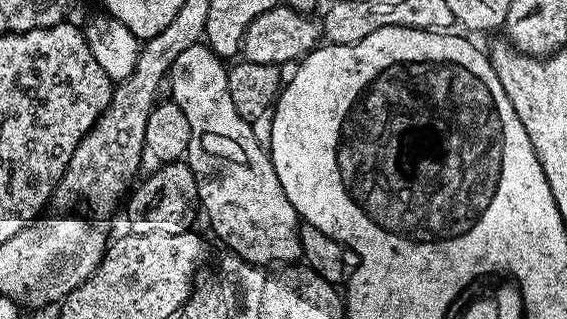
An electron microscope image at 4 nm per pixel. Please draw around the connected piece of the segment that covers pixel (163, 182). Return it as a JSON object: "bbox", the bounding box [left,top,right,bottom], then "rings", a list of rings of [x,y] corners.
{"bbox":[123,163,199,234],"rings":[[[162,163],[141,185],[139,184],[128,193],[123,204],[123,212],[125,208],[125,216],[129,219],[129,232],[183,234],[194,227],[193,219],[199,216],[197,175],[189,169],[188,163]]]}

